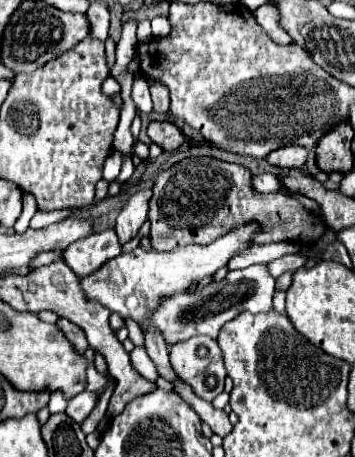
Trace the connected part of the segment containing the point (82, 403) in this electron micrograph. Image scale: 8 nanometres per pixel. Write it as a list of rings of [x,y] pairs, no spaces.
[[[90,390],[80,392],[80,396],[74,396],[74,398],[68,402],[66,414],[70,414],[70,418],[74,418],[78,424],[82,424],[84,418],[94,410],[98,398],[100,398],[98,392],[90,392]]]

